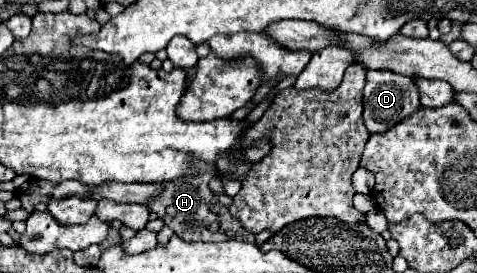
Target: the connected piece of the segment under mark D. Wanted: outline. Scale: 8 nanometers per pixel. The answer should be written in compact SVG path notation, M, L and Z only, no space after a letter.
M369 71L367 73L363 105L365 105L363 119L371 133L381 133L381 131L387 131L389 127L395 127L401 119L409 117L413 111L417 111L421 107L419 91L417 91L413 79L405 77L405 75L397 75L393 71Z

